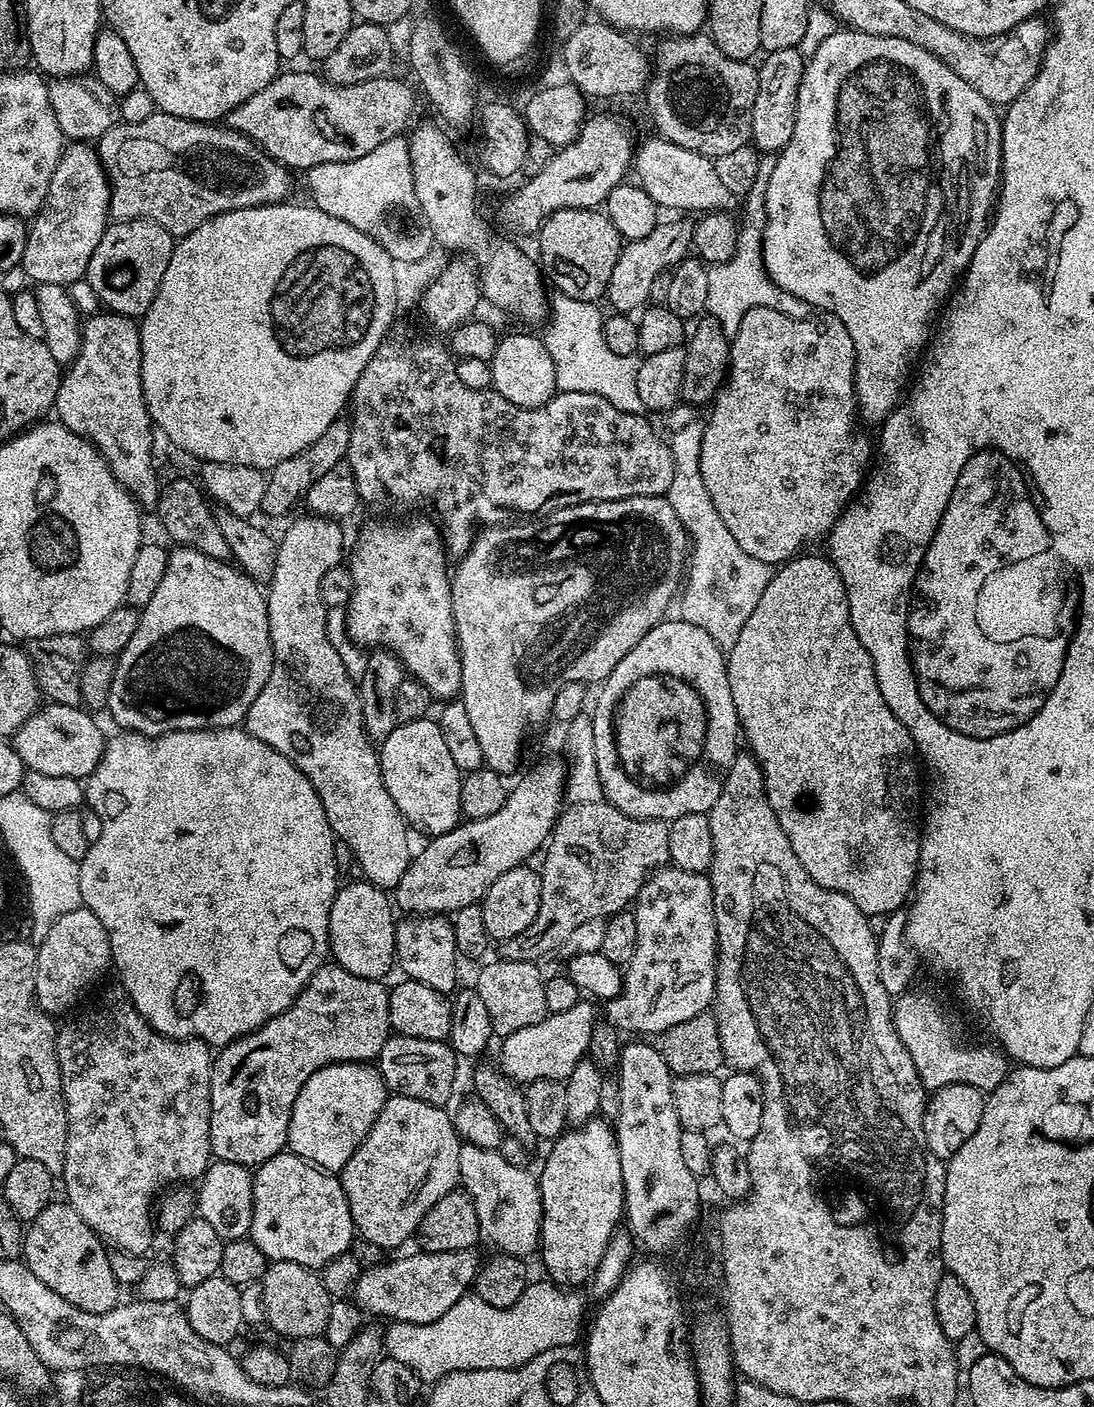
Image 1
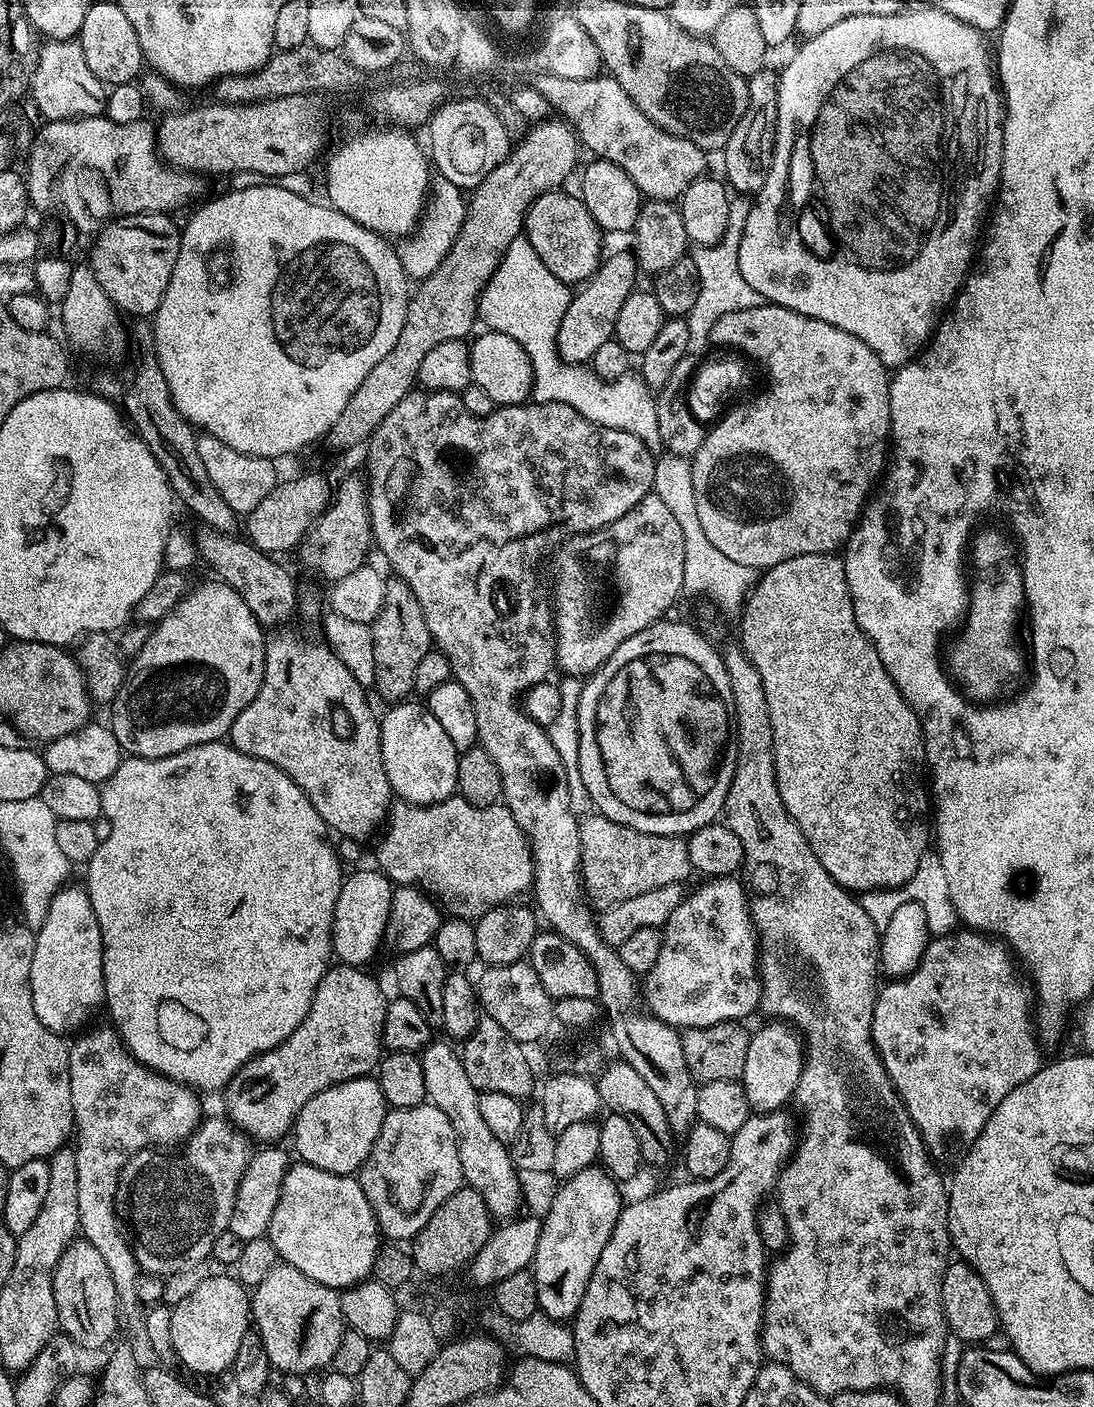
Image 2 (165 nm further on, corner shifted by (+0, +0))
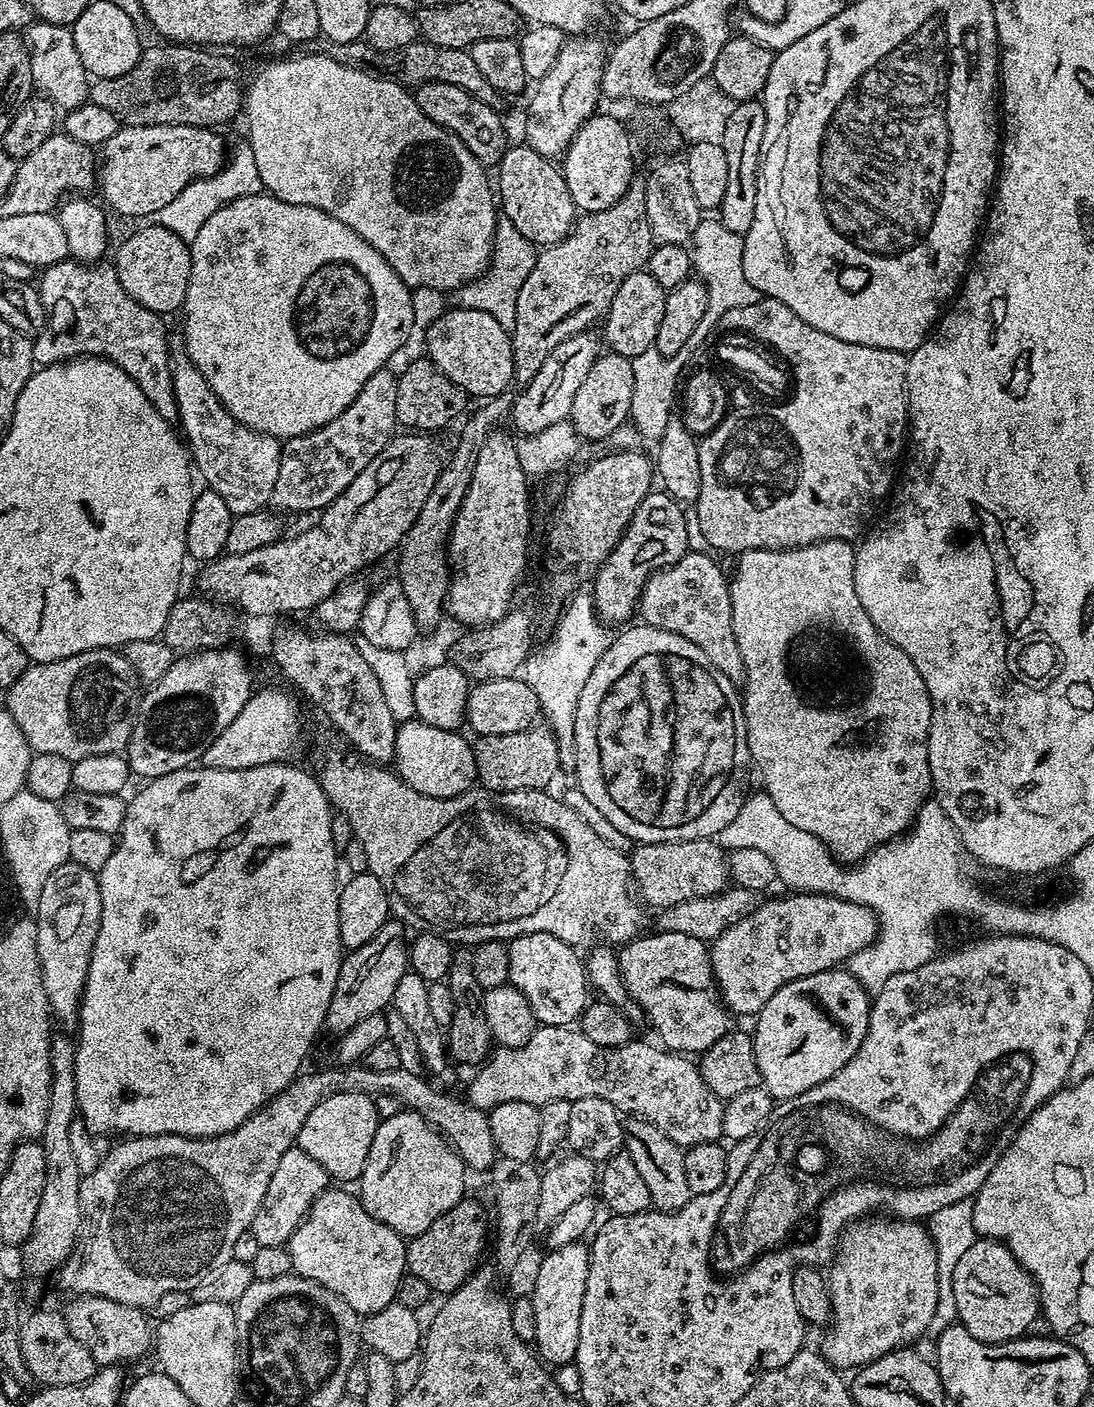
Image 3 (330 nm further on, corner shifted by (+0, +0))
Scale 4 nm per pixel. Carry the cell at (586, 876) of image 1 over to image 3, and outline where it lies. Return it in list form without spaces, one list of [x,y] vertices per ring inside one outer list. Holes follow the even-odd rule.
[[[712,838],[667,844],[637,843],[630,853],[630,876],[639,899],[645,905],[653,904],[656,910],[669,908],[678,902],[690,902],[692,898],[717,896],[730,884],[725,849]]]

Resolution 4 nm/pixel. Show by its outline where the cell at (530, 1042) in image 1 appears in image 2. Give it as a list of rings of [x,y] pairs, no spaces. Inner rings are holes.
[[[718,876],[704,882],[701,888],[696,888],[687,893],[680,905],[670,914],[670,918],[662,925],[662,935],[660,938],[660,950],[656,954],[654,966],[643,977],[642,980],[642,1000],[648,1003],[647,1011],[651,1015],[657,1016],[662,1022],[666,1022],[670,1027],[683,1030],[685,1028],[697,1028],[698,1026],[714,1026],[715,1024],[727,1024],[729,1022],[740,1022],[753,1011],[757,1011],[760,1003],[761,977],[758,975],[758,937],[756,927],[752,924],[752,914],[750,911],[750,900],[746,895],[746,888],[743,883],[739,884],[739,879],[731,876]]]

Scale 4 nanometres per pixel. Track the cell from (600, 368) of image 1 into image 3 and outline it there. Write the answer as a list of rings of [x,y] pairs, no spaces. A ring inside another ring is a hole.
[[[503,218],[497,219],[496,236],[492,239],[492,259],[489,260],[487,269],[483,274],[477,276],[475,280],[463,284],[461,288],[455,289],[455,303],[462,308],[477,308],[478,310],[482,310],[486,314],[490,314],[490,318],[494,318],[494,322],[498,322],[502,327],[510,330],[514,326],[518,290],[522,290],[522,282],[526,282],[526,274],[530,274],[530,270],[534,270],[534,262],[537,255],[538,252],[534,245],[525,236],[518,234],[514,222]]]

